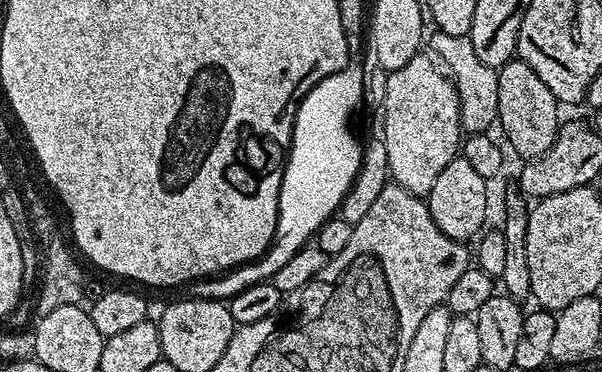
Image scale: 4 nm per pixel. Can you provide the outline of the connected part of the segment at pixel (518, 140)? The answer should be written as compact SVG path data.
M512 59L508 65L498 70L499 75L499 119L498 128L503 128L502 136L524 159L534 159L545 155L553 147L559 134L561 102L537 79L537 71L523 61Z

